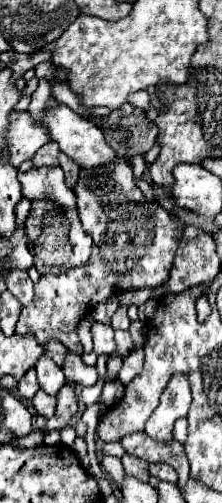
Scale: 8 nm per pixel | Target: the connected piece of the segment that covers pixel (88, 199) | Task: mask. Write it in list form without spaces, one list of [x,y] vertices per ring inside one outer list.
[[[122,158],[116,162],[110,162],[106,166],[98,166],[94,170],[90,168],[80,168],[78,182],[74,186],[74,194],[78,196],[78,214],[82,220],[84,230],[92,236],[92,256],[84,266],[76,266],[72,270],[66,270],[62,274],[44,274],[40,276],[38,284],[34,286],[34,300],[26,306],[22,306],[18,324],[16,324],[16,334],[26,336],[32,334],[40,344],[46,344],[48,340],[58,340],[68,346],[68,350],[82,354],[82,344],[76,334],[78,320],[88,314],[96,304],[112,298],[116,294],[118,284],[120,292],[128,290],[140,290],[140,288],[156,288],[166,282],[170,274],[170,266],[174,260],[174,252],[178,248],[180,236],[184,222],[180,220],[180,226],[176,220],[158,204],[158,202],[148,202],[140,188],[134,184],[132,168],[130,162],[124,162]]]

